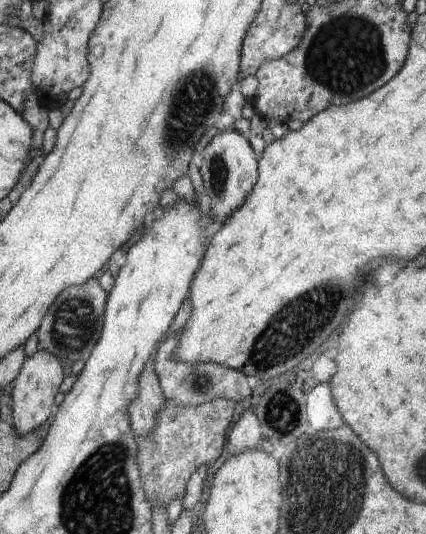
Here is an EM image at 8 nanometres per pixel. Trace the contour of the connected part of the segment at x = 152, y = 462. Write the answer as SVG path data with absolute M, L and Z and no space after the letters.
M168 399L164 409L158 413L158 423L152 439L136 437L134 434L138 445L136 461L142 491L151 507L154 507L154 503L164 503L166 507L172 499L182 499L190 475L202 465L212 465L222 455L234 411L236 402L229 399L214 399L198 407L178 407Z

